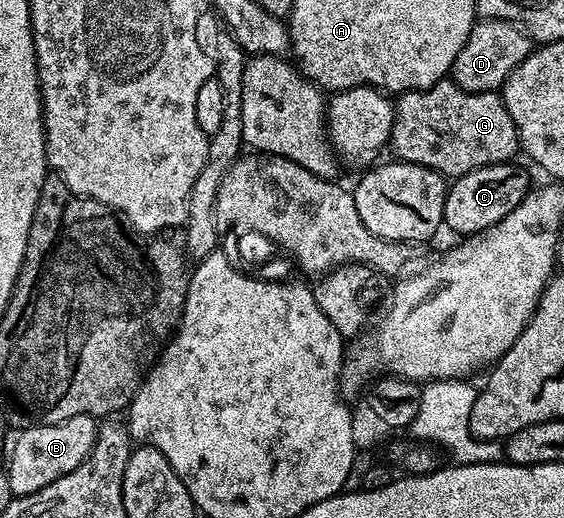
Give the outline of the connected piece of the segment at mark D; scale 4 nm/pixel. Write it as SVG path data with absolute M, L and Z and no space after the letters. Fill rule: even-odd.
M478 18L477 22L473 24L467 45L463 45L463 49L459 49L459 57L455 57L451 78L455 85L459 85L459 89L470 91L471 93L497 91L504 87L507 77L533 50L535 50L534 40L530 39L529 33L525 28L502 19Z

